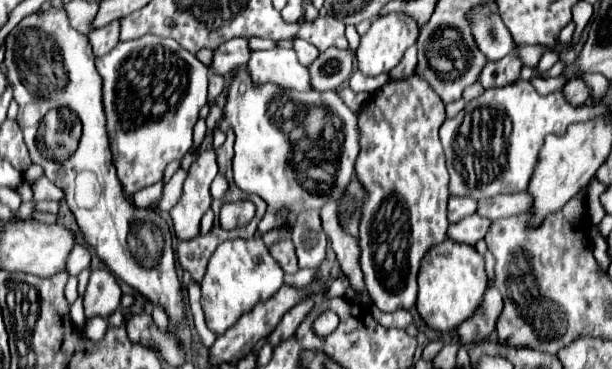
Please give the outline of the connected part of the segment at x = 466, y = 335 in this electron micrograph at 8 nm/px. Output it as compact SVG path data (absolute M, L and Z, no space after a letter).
M490 284L482 306L478 306L478 310L474 312L474 316L470 316L466 322L462 322L458 326L458 336L462 342L482 342L486 340L494 328L496 328L496 318L502 310L502 296L500 292Z

